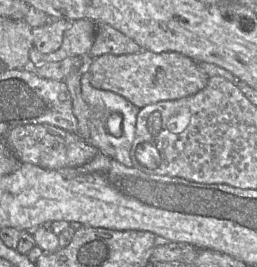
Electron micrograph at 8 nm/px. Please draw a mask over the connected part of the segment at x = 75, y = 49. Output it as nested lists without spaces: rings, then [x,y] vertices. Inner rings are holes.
[[[88,19],[72,22],[63,35],[60,48],[49,54],[42,54],[42,63],[58,62],[70,56],[86,57],[93,45],[96,23]]]

